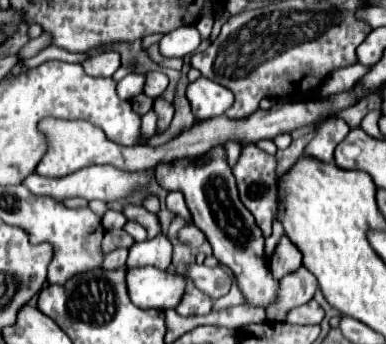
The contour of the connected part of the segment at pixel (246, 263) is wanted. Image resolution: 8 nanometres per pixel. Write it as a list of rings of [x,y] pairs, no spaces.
[[[213,149],[211,153],[219,153],[219,157],[215,157],[207,169],[183,169],[187,161],[181,161],[179,165],[159,165],[159,185],[167,191],[181,191],[185,195],[187,207],[193,215],[193,225],[205,233],[219,263],[227,265],[235,273],[235,281],[245,297],[245,303],[251,307],[267,307],[277,301],[279,281],[273,277],[267,263],[263,231],[257,227],[253,215],[245,209],[237,195],[235,177],[225,161],[225,151]]]

